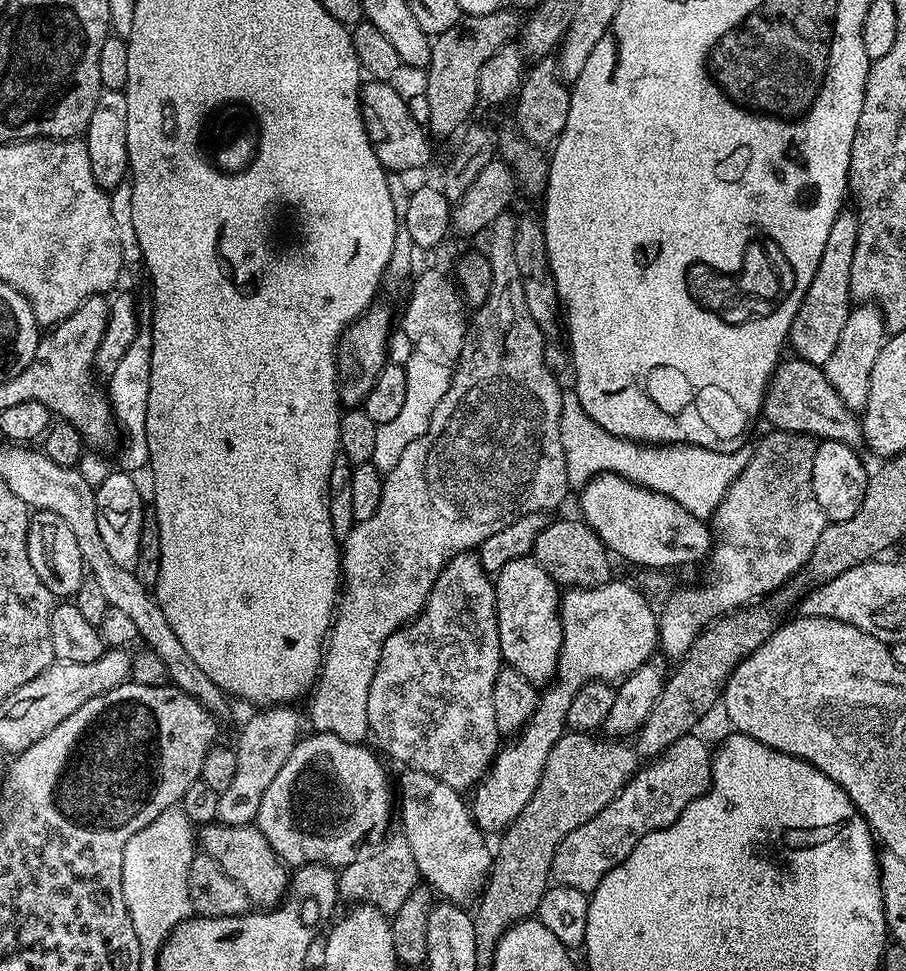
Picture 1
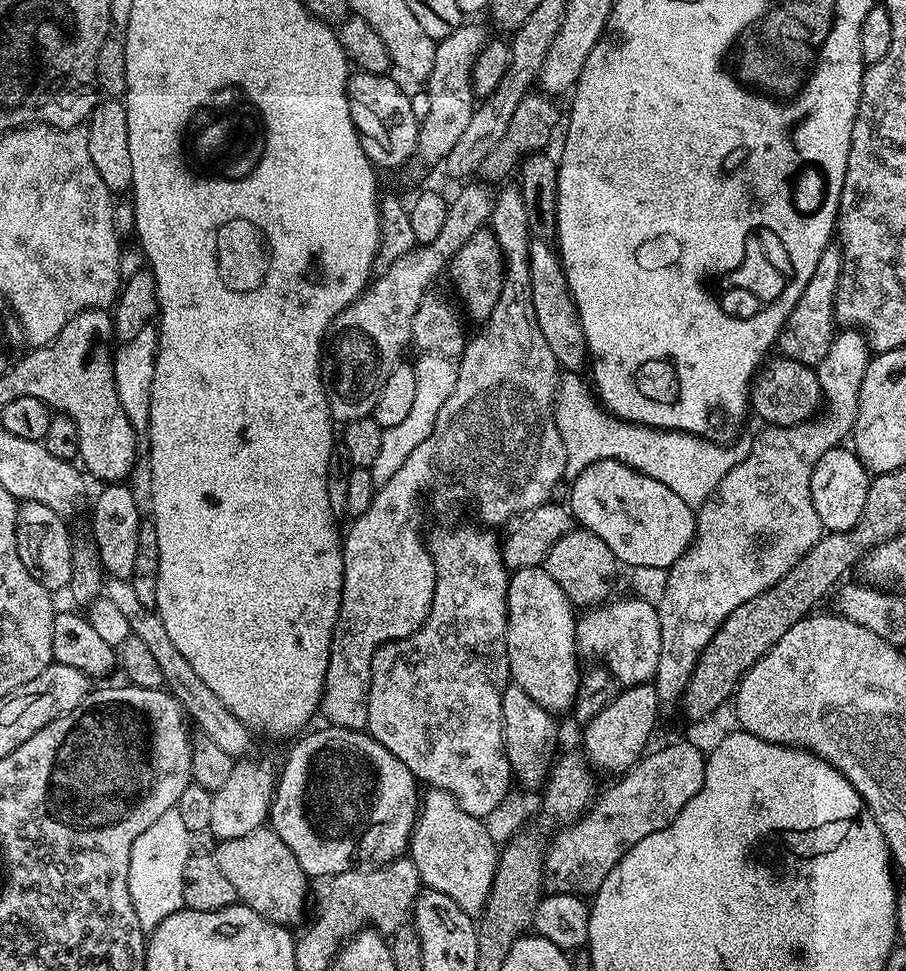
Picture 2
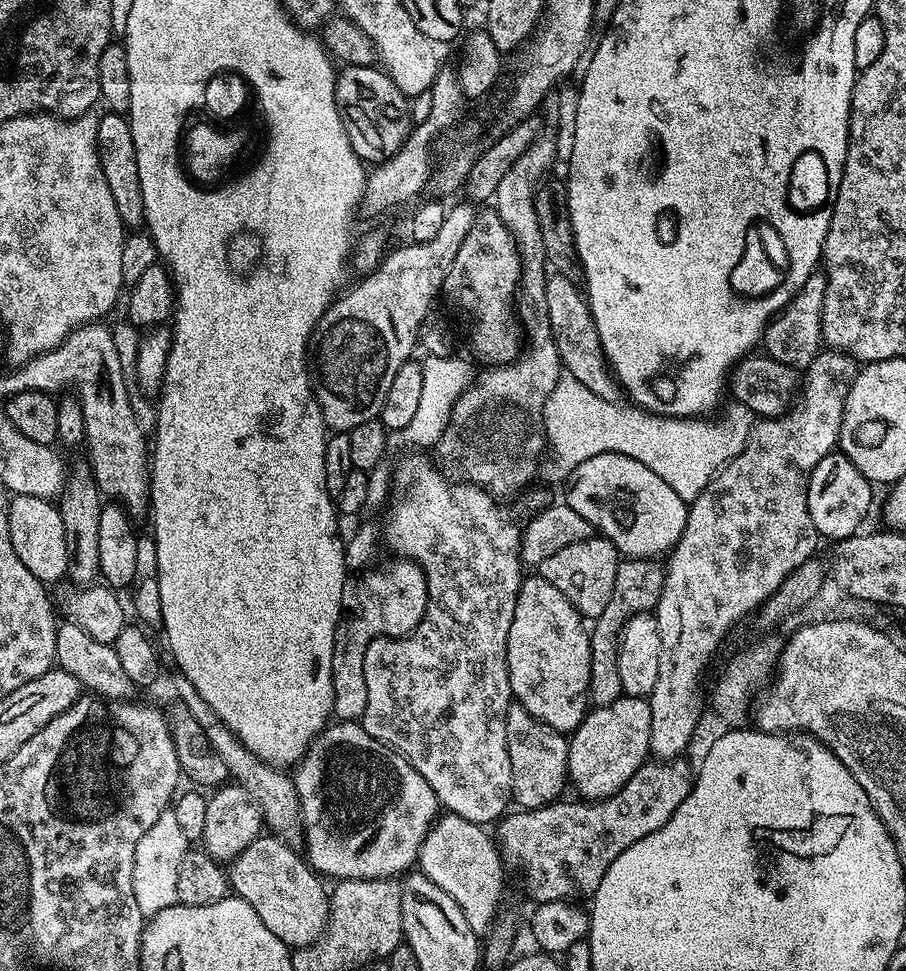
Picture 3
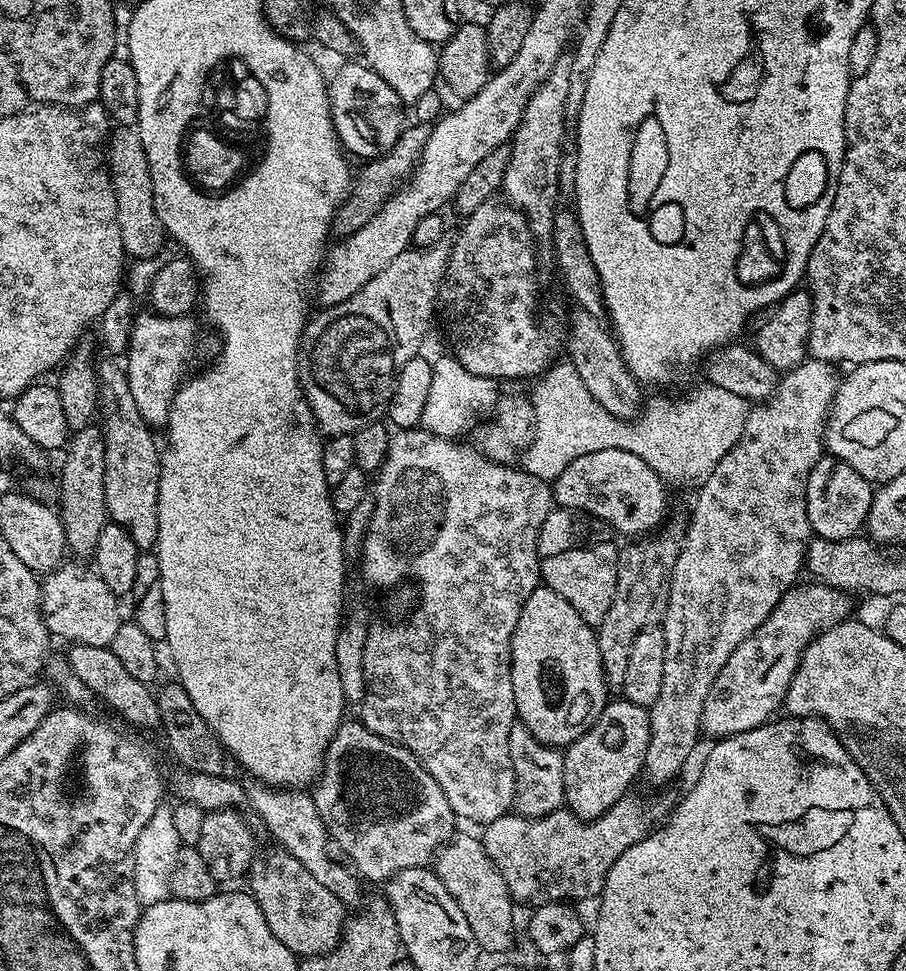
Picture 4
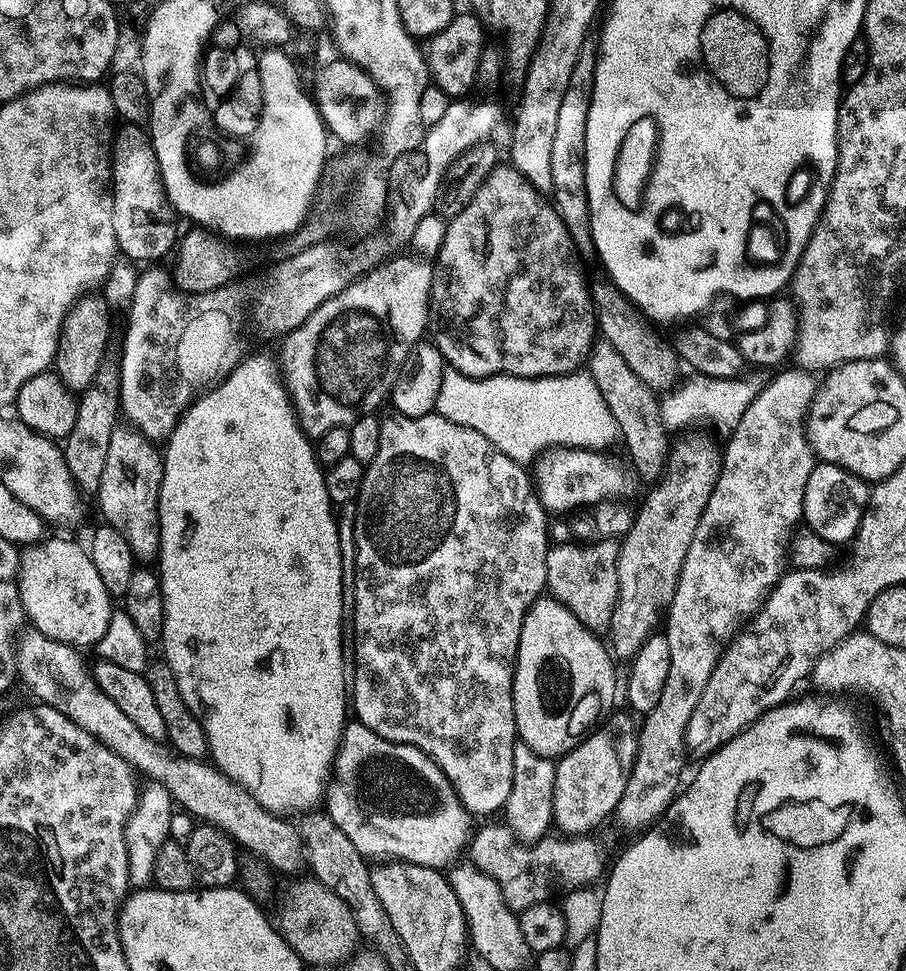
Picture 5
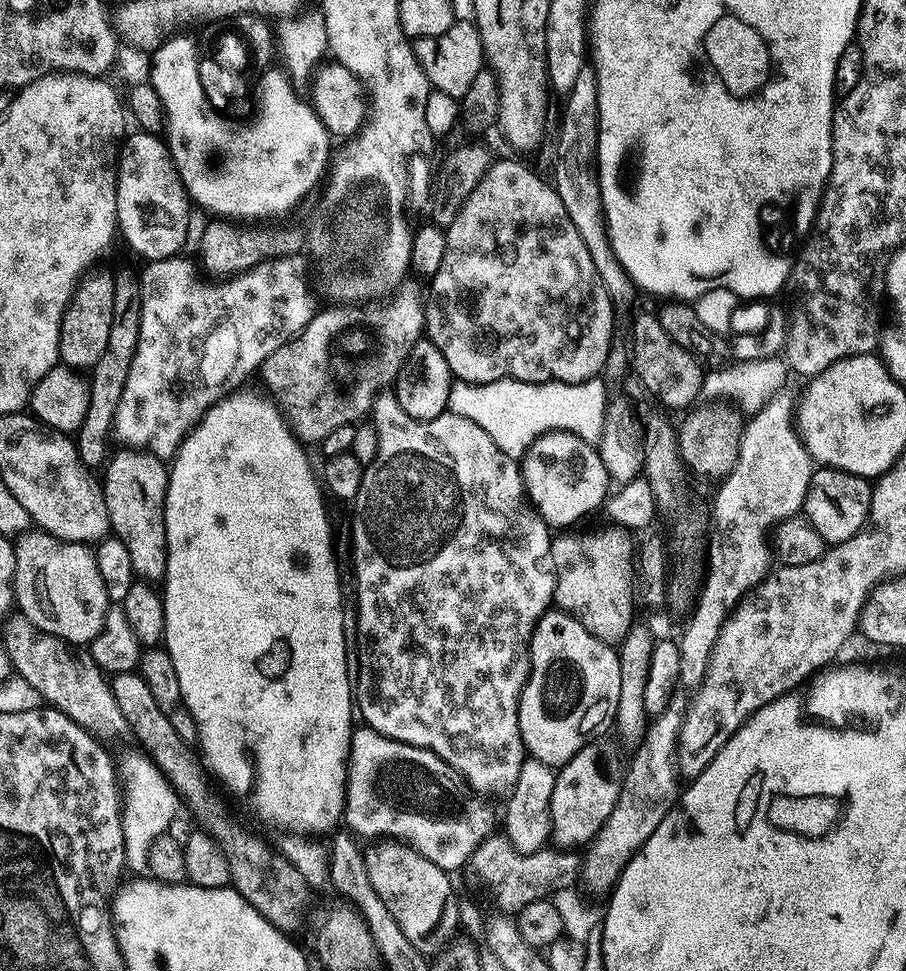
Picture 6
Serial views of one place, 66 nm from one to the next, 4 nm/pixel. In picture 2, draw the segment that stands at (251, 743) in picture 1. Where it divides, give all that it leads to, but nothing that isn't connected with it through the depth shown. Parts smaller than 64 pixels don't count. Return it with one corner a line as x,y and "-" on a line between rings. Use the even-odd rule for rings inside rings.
242,758
232,765
230,779
218,786
218,790
212,793
210,826
208,832
216,835
217,841
229,840
230,838
242,838
254,830
265,827
272,811
272,797
274,795
274,768
268,760
252,760
253,758

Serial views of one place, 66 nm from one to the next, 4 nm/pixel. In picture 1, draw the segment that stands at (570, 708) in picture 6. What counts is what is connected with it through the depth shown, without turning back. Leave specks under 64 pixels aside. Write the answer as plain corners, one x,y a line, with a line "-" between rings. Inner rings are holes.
531,555
523,556
502,566
502,570
495,573
494,583
500,654
503,663
518,670
518,674
525,676
532,684
547,685
555,677
557,668
560,667
561,589

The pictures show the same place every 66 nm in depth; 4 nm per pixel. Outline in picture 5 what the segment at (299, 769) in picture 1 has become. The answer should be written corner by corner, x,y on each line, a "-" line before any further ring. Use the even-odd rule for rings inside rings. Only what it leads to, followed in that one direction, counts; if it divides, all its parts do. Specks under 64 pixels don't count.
359,722
344,725
344,733
336,747
334,775
326,785
326,804
327,800
326,815
340,827
342,834
350,838
361,855
372,862
391,858
440,870
449,860
455,859
454,856
463,846
465,849
470,840
470,814
456,799
452,783
435,762
422,750
409,744
395,744

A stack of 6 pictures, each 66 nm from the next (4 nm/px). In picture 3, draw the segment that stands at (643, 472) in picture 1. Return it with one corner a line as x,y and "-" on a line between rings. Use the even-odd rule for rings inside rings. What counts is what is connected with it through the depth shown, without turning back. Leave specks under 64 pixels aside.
561,374
552,393
546,398
544,407
544,434
550,451
538,469
539,475
545,476
552,484
558,483
559,480
561,483
567,481
577,464
586,462
586,458
594,458
594,454
626,454
626,458
634,458
642,462
642,466
654,470
654,474
658,474
662,482
668,483
674,489
674,494
678,494
678,498
691,502
698,498
698,494
702,494
702,490
711,482
712,477
744,449
754,423
753,414
748,408
736,406
732,406
725,414
724,420
720,421
708,420
712,418
659,416
647,412
645,408
619,408
620,406
619,403
590,394
590,390
586,390
586,386
578,382
578,378

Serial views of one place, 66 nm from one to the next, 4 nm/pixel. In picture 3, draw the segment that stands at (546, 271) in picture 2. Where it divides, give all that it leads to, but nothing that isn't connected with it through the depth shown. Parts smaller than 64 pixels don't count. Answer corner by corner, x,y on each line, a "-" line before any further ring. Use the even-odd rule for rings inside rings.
560,272
545,275
542,285
542,291
544,291
542,316
548,319
546,321
548,333
552,335
552,341
558,350
558,358
567,375
578,378
578,382
582,382
582,386
586,386
586,390
590,390
590,394
596,394
603,400
619,401
622,389
616,383
616,378
612,375
608,362
604,358
604,351
592,322
588,303
577,283
575,286
573,282
571,277
563,276

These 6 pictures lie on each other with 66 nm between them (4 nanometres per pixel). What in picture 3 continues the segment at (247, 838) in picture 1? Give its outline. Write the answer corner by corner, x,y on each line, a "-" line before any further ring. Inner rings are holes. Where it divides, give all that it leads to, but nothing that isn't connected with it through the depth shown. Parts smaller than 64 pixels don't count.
262,834
254,842
250,842
250,846
246,846
246,850
242,850
236,860
231,861
226,880
235,895
254,906
254,914
262,918
266,930
270,930
270,934
288,945
289,949
295,950
313,944
324,933
324,928
328,925
329,893
326,888
324,892
325,881
308,867
307,859
301,853
299,856
292,848
295,847
289,841
275,834

